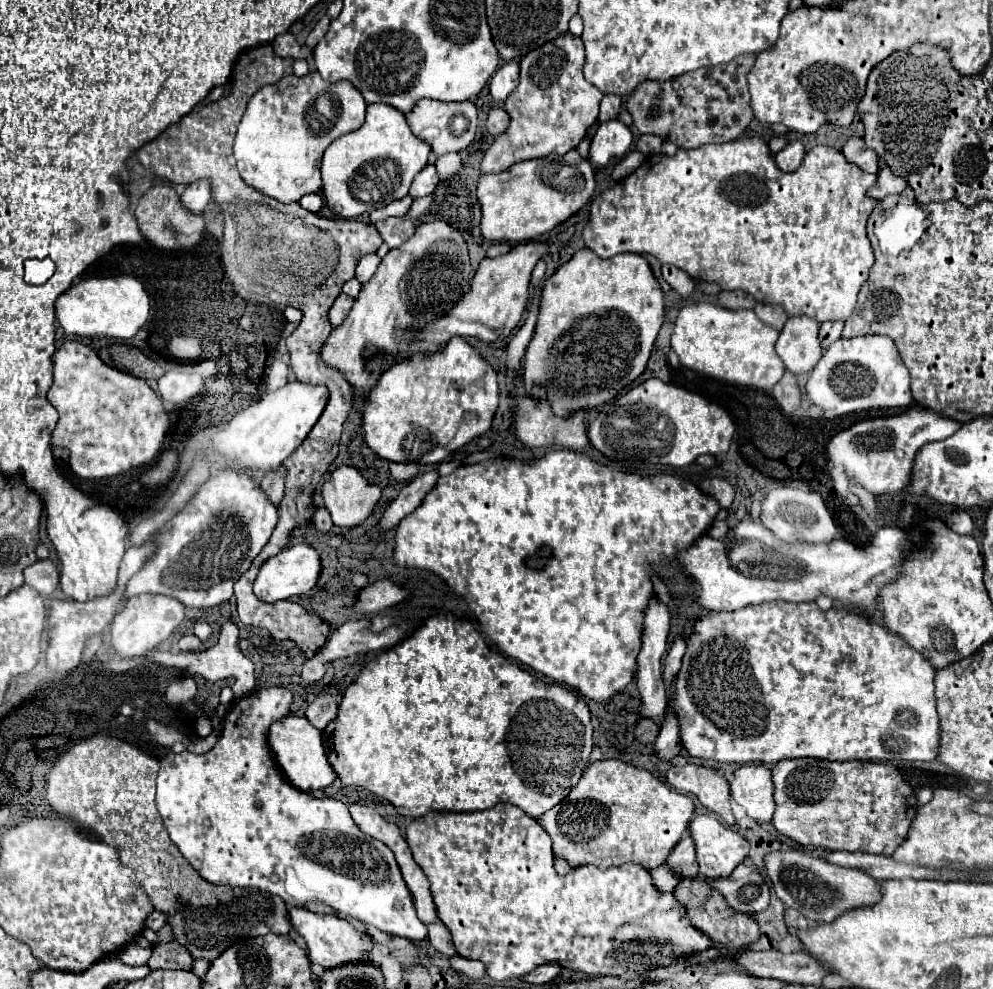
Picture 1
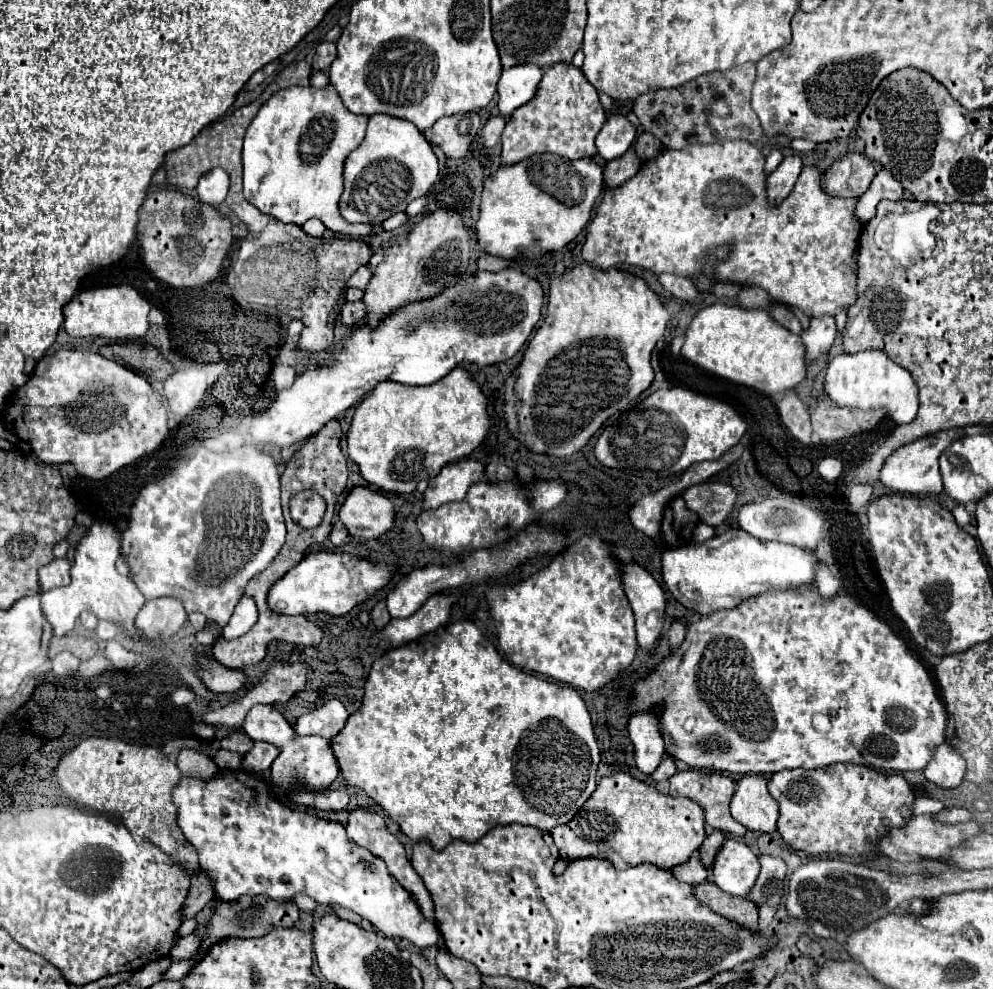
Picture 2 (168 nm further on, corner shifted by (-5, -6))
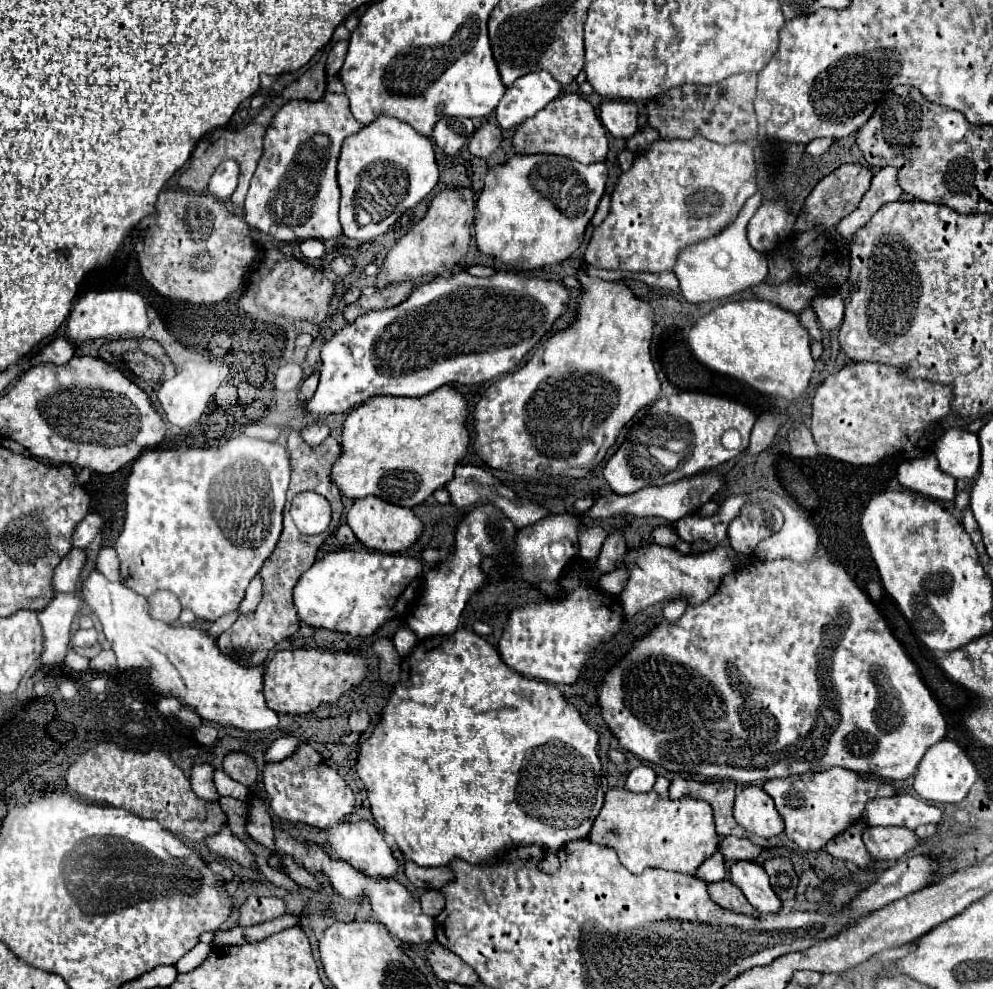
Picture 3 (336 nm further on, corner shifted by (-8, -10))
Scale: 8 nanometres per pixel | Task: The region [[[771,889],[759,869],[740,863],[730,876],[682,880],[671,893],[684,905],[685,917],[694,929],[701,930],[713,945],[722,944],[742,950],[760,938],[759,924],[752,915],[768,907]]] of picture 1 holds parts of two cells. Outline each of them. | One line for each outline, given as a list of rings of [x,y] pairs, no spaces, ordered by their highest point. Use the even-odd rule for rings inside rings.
[[[740,863],[730,876],[719,879],[704,879],[705,883],[718,891],[735,912],[753,915],[764,911],[771,899],[770,883],[756,867]]]
[[[704,878],[682,880],[671,893],[675,900],[684,905],[685,917],[694,929],[701,930],[709,940],[712,940],[713,945],[722,944],[722,946],[742,950],[759,940],[761,935],[759,924],[755,922],[752,915],[735,912],[718,891],[705,883]]]

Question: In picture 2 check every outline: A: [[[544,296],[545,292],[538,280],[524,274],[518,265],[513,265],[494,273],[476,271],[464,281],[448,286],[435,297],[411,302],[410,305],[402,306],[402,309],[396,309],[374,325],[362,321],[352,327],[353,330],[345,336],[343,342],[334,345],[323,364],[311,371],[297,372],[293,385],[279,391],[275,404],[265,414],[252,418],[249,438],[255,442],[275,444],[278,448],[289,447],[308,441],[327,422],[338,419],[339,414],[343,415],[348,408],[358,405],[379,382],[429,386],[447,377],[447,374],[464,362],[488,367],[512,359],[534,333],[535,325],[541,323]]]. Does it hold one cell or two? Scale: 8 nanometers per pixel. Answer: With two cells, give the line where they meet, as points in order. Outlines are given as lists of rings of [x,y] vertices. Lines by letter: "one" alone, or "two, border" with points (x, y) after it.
A: one

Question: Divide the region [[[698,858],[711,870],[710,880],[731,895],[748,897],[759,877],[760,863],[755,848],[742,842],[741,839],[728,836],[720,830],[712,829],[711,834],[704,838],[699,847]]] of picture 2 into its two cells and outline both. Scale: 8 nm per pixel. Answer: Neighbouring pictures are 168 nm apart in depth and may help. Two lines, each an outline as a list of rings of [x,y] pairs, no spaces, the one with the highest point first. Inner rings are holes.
[[[712,829],[711,834],[704,838],[703,844],[699,847],[698,858],[701,858],[704,865],[706,865],[710,870],[714,866],[716,854],[725,840],[728,840],[728,835],[721,832],[720,830]]]
[[[729,836],[716,854],[710,880],[731,895],[748,897],[759,873],[760,863],[755,848]]]

